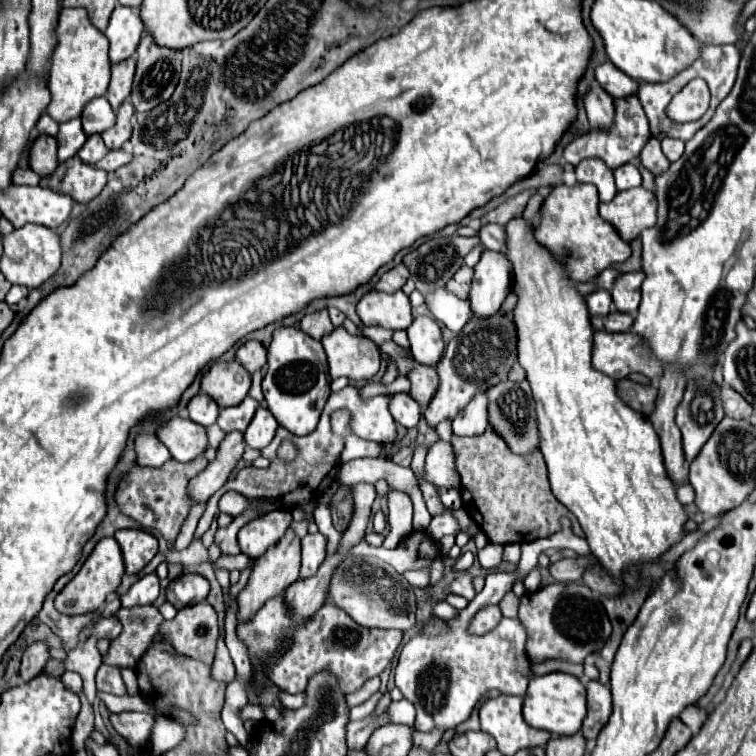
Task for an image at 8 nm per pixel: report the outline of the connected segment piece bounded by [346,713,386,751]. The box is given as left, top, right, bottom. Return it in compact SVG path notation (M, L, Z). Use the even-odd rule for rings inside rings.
M386 713L380 715L378 721L372 721L372 717L356 721L356 723L350 721L346 725L346 745L348 745L348 751L364 749L364 745L368 743L368 737L374 733L374 729L384 725L384 723L386 723Z

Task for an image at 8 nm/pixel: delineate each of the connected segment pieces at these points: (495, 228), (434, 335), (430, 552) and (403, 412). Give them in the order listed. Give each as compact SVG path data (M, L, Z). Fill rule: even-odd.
M490 223L488 227L482 227L480 233L478 233L482 245L486 249L492 249L492 251L504 251L506 249L506 243L504 243L504 227L502 225L494 225Z
M418 315L414 323L408 327L410 337L410 349L418 363L424 365L436 365L444 351L442 331L440 325L426 315Z
M410 533L404 539L404 543L398 545L396 549L374 547L362 539L360 543L356 543L356 547L350 549L350 555L378 557L378 559L390 563L398 573L404 573L408 569L430 567L430 585L440 581L442 569L444 569L442 557L438 553L438 545L426 533Z
M396 393L390 397L390 413L396 423L410 429L418 425L422 417L422 405L416 403L408 393Z

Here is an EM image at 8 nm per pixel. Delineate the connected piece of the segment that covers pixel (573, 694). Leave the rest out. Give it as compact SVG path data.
M548 673L534 677L524 695L524 719L536 729L550 731L552 735L578 733L586 717L586 689L582 681L568 673Z

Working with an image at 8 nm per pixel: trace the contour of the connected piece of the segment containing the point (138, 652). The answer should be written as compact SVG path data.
M154 605L142 607L120 607L116 611L118 621L122 623L122 633L110 643L108 653L102 657L106 665L134 669L142 655L154 643L154 637L164 623L164 617Z

